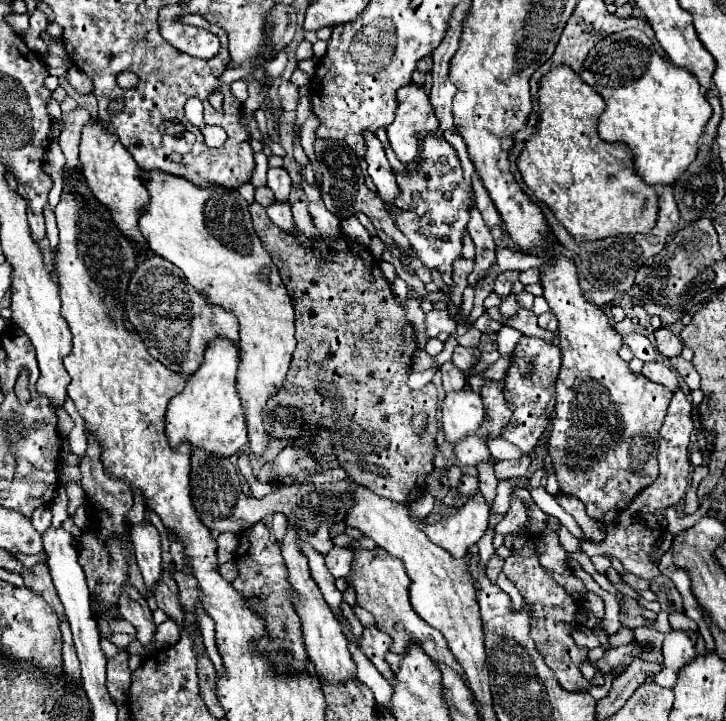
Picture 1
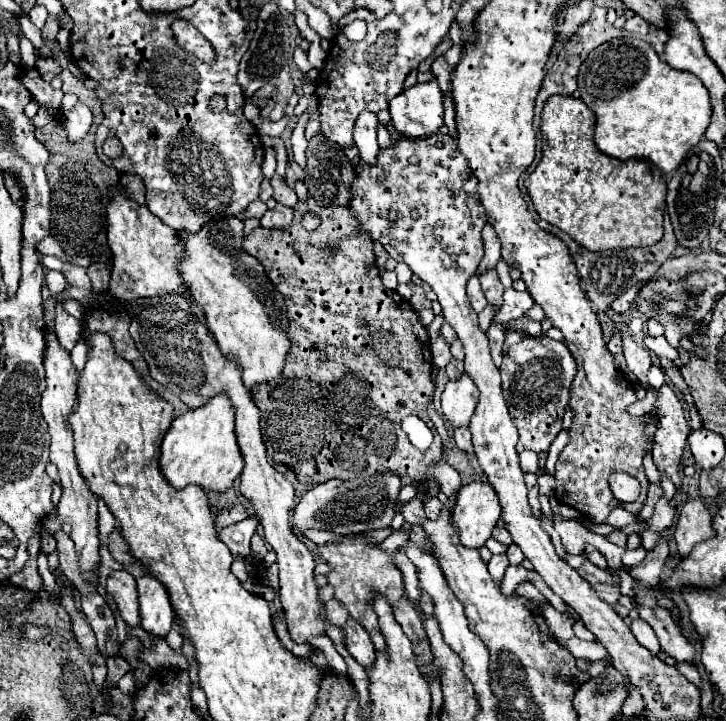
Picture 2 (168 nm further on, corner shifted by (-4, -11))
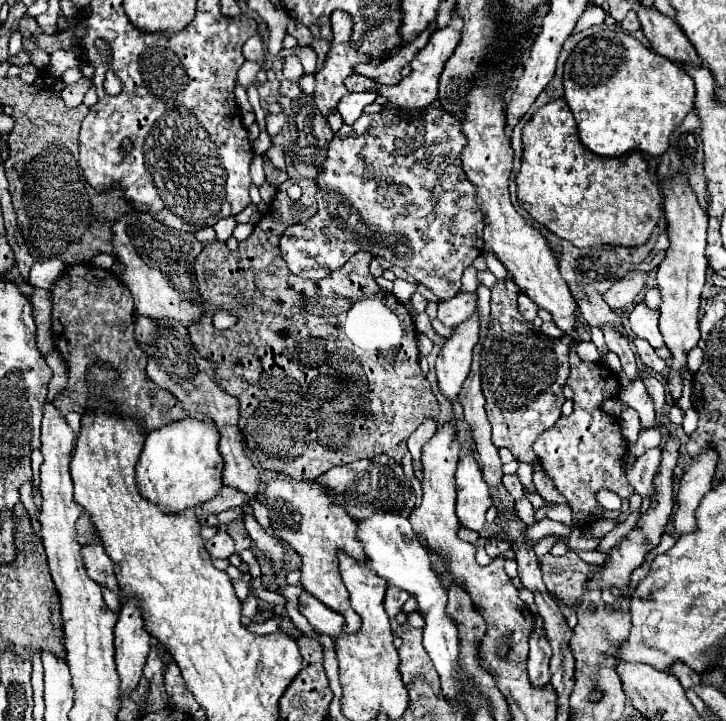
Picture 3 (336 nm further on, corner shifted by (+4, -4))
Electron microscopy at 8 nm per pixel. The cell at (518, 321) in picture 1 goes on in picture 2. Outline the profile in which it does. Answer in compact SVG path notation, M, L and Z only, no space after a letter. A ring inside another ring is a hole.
M522 316L522 318L514 320L514 322L510 322L508 328L510 328L510 330L524 330L524 332L528 332L528 334L532 334L532 336L540 336L540 334L542 334L540 322L534 322L534 320L526 318L526 316Z

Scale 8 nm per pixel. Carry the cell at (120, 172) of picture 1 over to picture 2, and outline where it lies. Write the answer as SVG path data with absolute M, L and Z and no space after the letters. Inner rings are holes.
M116 190L112 194L112 204L108 206L108 244L112 250L114 270L110 276L110 292L120 300L136 300L136 298L150 298L150 296L188 296L188 288L182 282L182 276L178 272L178 264L184 256L182 240L178 240L178 232L168 228L160 218L156 218L152 212L148 212L146 206L138 206L126 198L122 190Z

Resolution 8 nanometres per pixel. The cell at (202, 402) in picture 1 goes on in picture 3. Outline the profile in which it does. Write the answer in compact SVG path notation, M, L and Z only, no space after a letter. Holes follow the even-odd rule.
M180 419L150 431L136 467L140 493L166 509L188 509L210 501L222 487L222 455L218 451L220 433L216 423L206 419Z

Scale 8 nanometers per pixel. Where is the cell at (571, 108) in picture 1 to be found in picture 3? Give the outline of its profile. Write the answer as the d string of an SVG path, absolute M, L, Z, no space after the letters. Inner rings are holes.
M552 99L542 105L524 125L524 157L520 173L516 175L518 205L524 207L534 221L550 229L576 247L594 245L644 245L660 221L660 191L656 189L656 157L632 151L622 157L600 157L588 151L580 137L574 115L564 99Z

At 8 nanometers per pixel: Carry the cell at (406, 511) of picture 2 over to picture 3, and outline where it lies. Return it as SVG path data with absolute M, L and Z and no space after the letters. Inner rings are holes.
M378 455L372 459L360 459L350 465L342 465L336 469L330 469L328 473L322 473L316 483L324 489L324 493L334 497L334 503L344 507L346 513L360 521L368 519L374 513L396 513L396 515L408 515L414 509L414 489L404 479L402 465L392 461L388 455Z

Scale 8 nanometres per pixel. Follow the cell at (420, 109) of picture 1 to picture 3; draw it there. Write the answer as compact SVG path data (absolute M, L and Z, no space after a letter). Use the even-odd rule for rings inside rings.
M452 11L452 21L446 29L440 29L436 33L432 33L428 45L424 49L418 51L418 55L412 59L412 73L408 77L404 77L398 85L382 85L382 83L376 83L368 77L362 77L362 75L352 75L348 77L346 85L350 91L374 91L378 95L382 95L386 99L386 103L390 103L392 107L400 109L400 111L406 111L408 115L414 115L416 111L422 111L426 107L430 107L434 101L436 101L436 95L438 95L438 79L440 79L440 73L442 73L442 67L444 67L444 61L448 59L448 53L452 53L452 49L456 47L456 41L460 41L460 19L456 17L456 13Z

